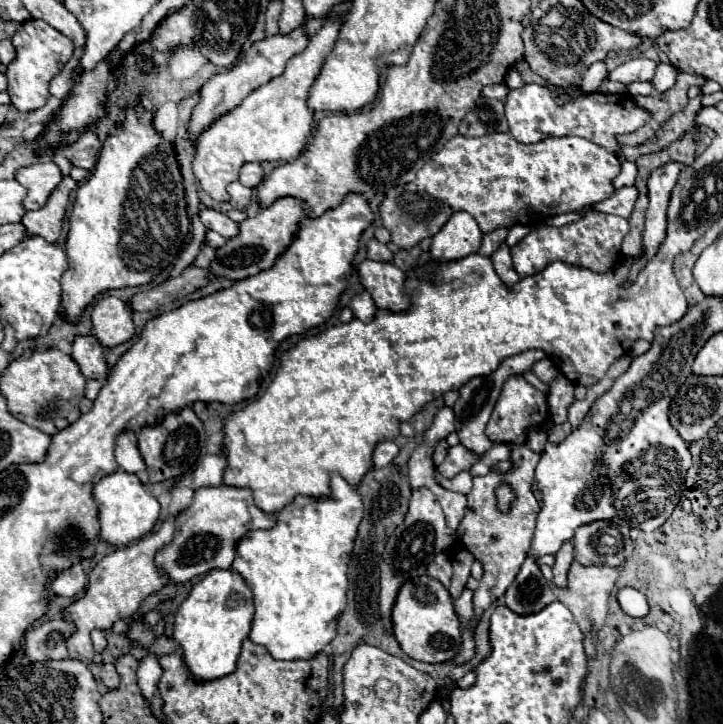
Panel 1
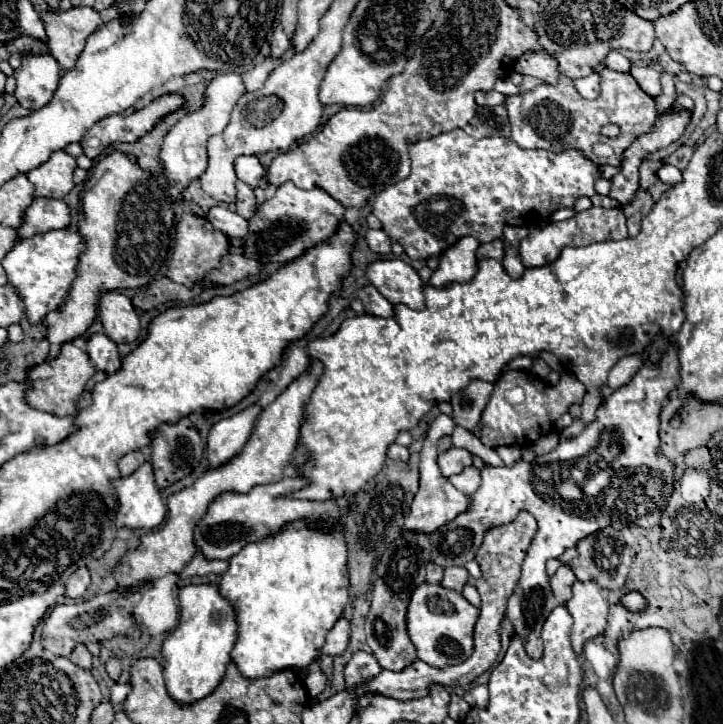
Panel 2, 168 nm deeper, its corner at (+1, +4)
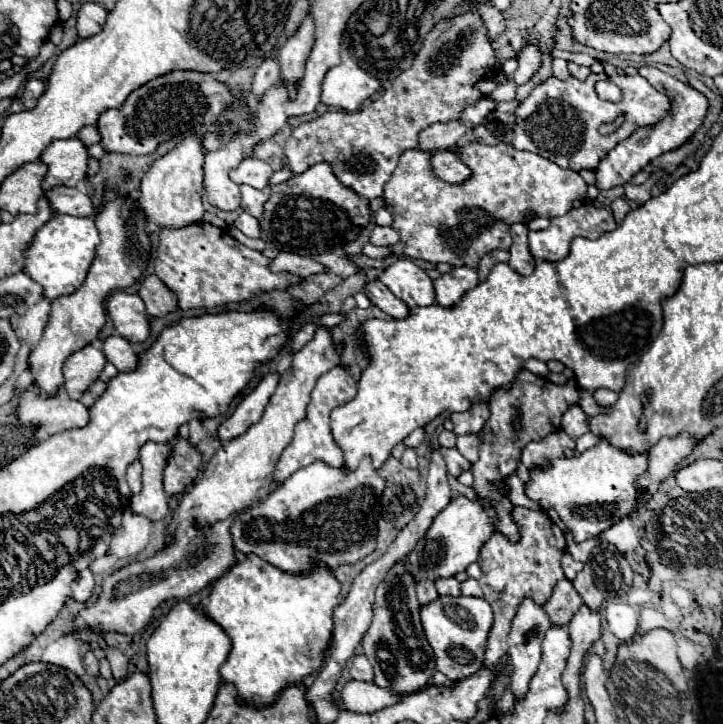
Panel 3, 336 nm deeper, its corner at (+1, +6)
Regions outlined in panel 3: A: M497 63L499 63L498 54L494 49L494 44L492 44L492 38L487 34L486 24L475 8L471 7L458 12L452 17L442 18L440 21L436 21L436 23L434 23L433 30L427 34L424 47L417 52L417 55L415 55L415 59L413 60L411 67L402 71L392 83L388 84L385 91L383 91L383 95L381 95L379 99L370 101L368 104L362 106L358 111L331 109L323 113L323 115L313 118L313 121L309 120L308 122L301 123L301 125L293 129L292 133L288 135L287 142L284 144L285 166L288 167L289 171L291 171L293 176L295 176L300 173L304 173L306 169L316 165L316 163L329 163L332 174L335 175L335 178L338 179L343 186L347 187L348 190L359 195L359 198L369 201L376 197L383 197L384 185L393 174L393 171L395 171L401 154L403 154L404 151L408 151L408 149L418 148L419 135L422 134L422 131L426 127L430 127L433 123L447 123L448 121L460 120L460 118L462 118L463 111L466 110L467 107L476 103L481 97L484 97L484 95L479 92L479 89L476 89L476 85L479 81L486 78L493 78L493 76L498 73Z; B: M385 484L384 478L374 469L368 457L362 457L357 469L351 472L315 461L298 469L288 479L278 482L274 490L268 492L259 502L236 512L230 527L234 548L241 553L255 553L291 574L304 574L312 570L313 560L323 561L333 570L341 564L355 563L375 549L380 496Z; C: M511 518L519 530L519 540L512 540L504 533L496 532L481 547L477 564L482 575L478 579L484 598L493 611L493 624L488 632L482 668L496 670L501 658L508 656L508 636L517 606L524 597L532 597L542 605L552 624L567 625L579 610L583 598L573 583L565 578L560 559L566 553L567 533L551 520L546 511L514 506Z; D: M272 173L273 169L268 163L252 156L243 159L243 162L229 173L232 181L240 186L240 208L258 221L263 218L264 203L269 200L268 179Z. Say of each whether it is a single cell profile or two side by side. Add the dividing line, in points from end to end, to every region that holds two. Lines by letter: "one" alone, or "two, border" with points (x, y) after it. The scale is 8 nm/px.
A: one
B: one
C: two, border (564, 578), (554, 586), (543, 605)
D: two, border (239, 185), (244, 183), (255, 188), (267, 189)

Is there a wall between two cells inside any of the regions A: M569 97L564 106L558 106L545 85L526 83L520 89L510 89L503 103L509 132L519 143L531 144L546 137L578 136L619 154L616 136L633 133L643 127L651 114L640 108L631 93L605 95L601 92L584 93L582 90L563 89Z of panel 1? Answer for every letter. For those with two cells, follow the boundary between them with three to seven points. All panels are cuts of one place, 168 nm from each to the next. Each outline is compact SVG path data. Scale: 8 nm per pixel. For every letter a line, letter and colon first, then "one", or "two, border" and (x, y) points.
A: one

